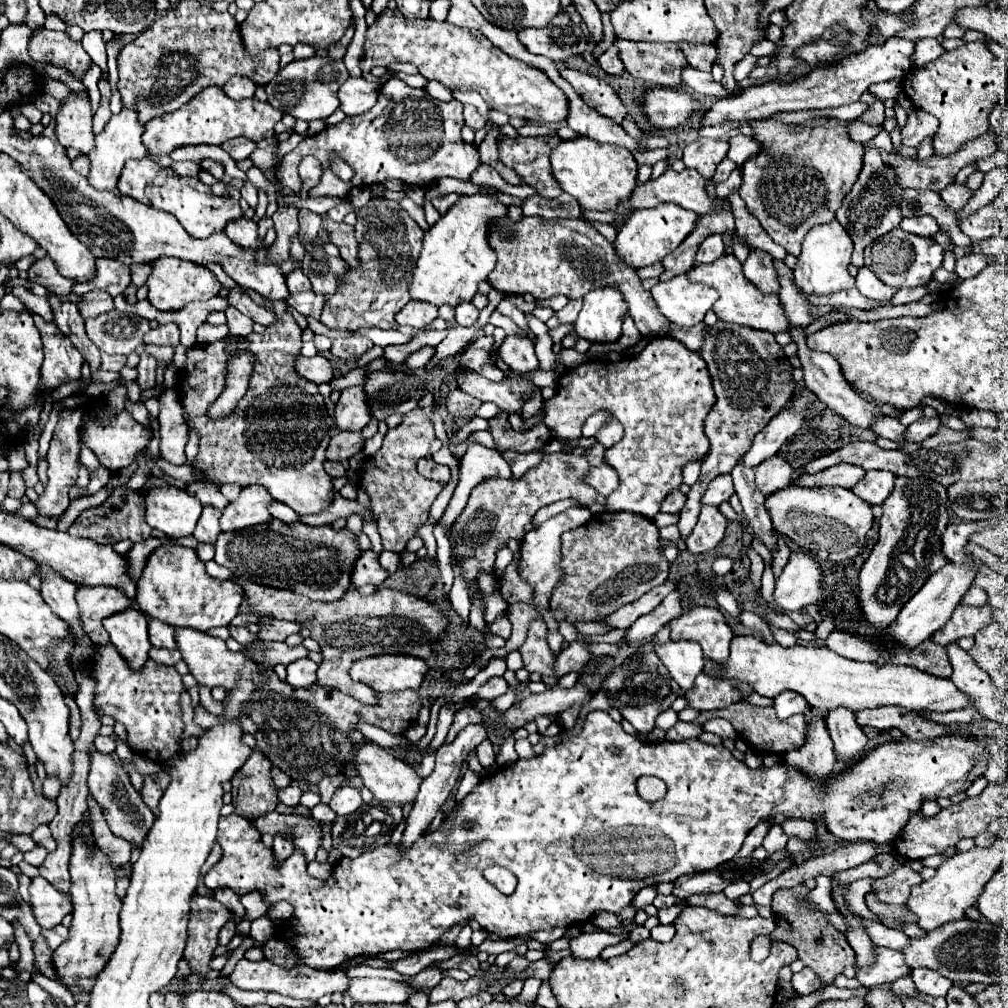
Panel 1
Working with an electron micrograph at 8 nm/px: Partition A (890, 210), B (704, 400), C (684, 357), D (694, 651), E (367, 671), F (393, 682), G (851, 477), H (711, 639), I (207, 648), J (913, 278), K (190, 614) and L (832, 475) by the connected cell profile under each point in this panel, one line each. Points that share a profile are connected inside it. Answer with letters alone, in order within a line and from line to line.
A
B C
D
E F
G L
H
I
J
K

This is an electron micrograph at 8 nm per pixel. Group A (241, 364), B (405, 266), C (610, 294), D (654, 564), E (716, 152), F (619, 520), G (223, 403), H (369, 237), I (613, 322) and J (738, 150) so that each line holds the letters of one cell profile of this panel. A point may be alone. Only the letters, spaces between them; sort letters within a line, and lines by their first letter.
A G
B H
C I
D F
E
J

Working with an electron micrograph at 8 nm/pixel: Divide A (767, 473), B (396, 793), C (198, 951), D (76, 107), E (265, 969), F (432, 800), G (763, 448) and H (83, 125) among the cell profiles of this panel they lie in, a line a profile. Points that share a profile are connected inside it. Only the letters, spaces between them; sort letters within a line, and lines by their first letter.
A
B
C
D H
E
F
G

